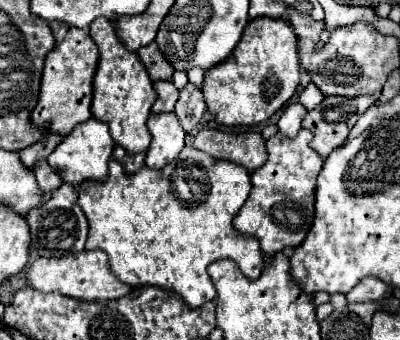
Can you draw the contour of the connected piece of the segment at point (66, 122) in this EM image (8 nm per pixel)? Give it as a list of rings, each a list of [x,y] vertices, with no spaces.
[[[50,22],[56,46],[54,50],[46,56],[44,64],[44,74],[42,74],[42,90],[40,90],[40,100],[32,112],[34,124],[40,124],[48,132],[66,136],[70,130],[84,120],[92,118],[90,114],[90,104],[92,104],[92,82],[98,66],[98,46],[90,38],[88,30],[74,28],[70,24],[60,24],[60,22]]]

